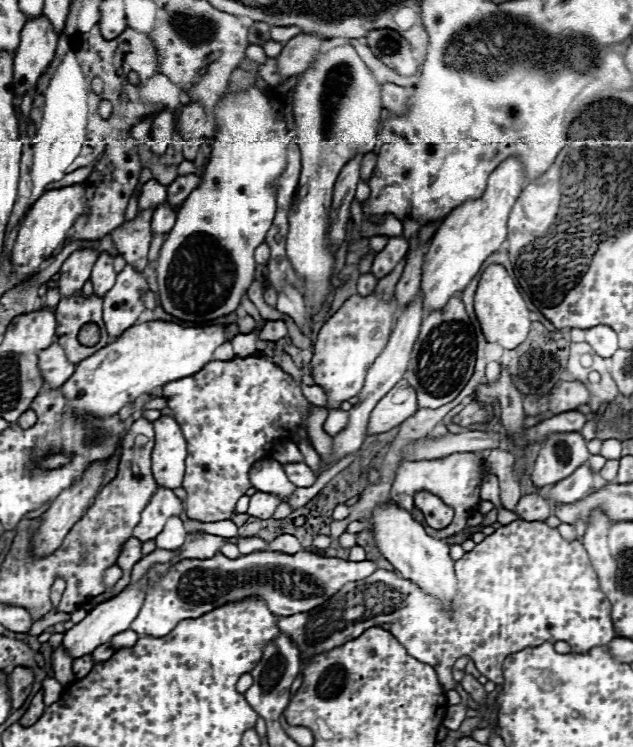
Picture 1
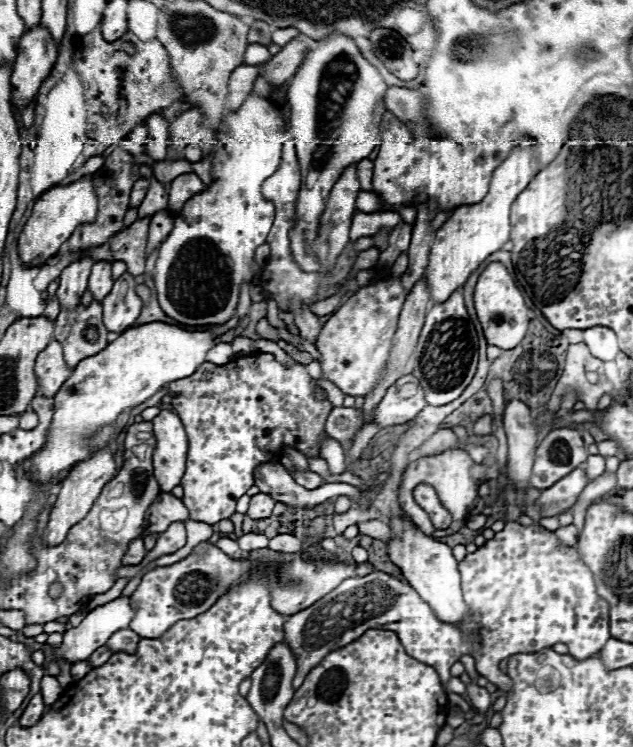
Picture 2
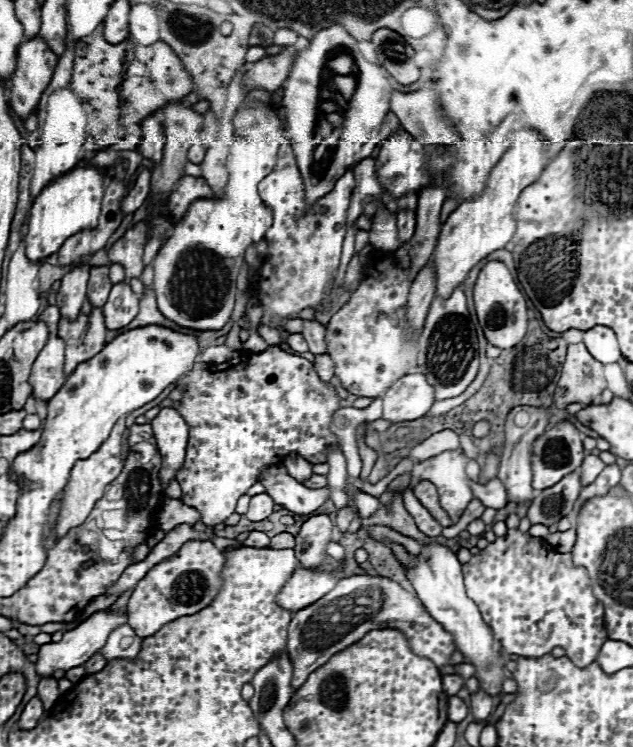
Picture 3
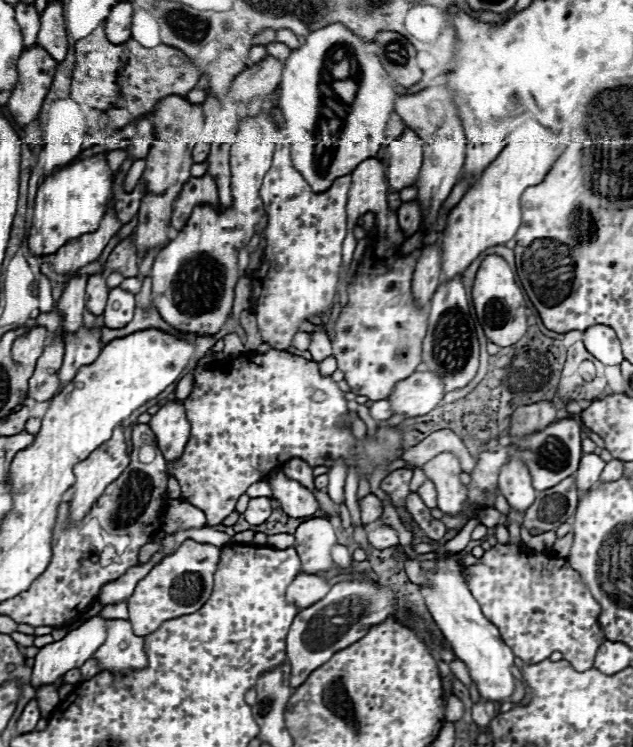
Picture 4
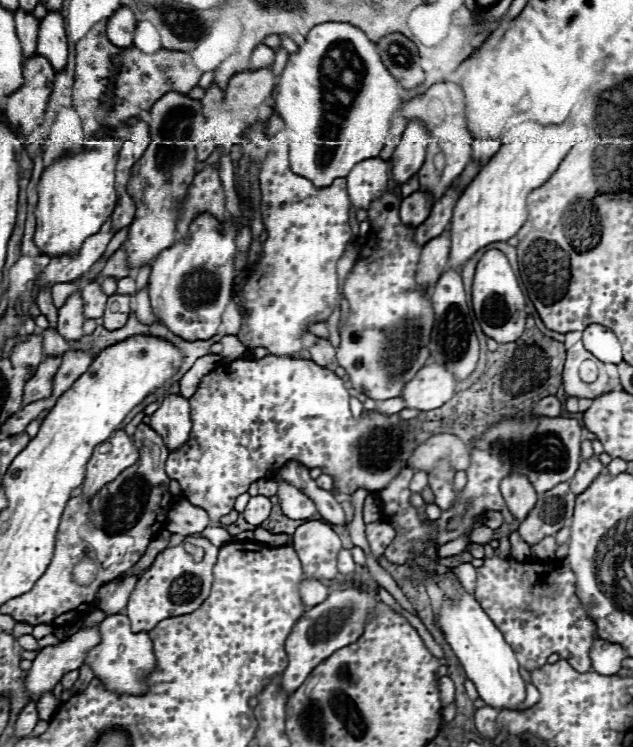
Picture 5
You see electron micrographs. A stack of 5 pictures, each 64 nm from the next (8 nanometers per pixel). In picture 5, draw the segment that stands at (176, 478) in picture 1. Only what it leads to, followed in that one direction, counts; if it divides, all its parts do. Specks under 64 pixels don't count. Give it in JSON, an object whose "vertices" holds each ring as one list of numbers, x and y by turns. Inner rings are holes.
{"vertices":[[166,396,162,406,150,418,150,428,162,436,168,452,174,452,178,446,186,444,192,430,190,406,186,398]]}

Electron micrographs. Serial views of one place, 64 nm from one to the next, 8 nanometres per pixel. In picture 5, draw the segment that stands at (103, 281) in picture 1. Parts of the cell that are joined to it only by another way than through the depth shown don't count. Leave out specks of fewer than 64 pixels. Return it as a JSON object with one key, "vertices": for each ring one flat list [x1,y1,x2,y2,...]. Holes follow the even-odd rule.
{"vertices":[[92,280,90,284,84,286,82,298,84,298,84,316,86,318,100,318,104,314,108,296,104,294,102,284,98,280]]}

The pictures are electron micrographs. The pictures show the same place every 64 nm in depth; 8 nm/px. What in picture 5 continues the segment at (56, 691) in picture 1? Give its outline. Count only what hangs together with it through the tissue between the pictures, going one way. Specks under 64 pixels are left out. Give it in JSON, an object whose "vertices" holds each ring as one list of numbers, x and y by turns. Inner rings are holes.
{"vertices":[[48,692,48,694,44,694,44,696,36,702,36,706,38,706,40,718,42,718,42,720,50,720,52,714,54,714,54,710,58,708,58,700,56,700,56,696,54,696,52,692]]}

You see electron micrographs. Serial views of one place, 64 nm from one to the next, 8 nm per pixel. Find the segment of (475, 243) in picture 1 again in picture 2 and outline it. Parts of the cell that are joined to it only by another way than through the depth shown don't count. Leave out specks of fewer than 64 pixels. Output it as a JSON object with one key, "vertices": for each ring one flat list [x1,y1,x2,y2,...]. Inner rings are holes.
{"vertices":[[522,136,518,146,510,152,510,156,494,170,490,190,482,202,458,206,442,228,434,236,434,244,430,250,428,266,426,266,426,284,430,290,430,300,434,304,446,302,450,294,470,278,470,274,496,250,508,242,510,236,510,206,516,196,528,186,528,182,536,176,536,166,532,164,532,142,530,138]]}

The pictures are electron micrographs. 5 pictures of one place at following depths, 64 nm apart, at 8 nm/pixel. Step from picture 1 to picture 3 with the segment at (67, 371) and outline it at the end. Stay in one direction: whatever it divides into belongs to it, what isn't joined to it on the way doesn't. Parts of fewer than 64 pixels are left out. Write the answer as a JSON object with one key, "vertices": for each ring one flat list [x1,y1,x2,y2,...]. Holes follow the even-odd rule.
{"vertices":[[52,336,32,368,30,384,34,388,34,398,50,400,64,380,64,342,58,336]]}

